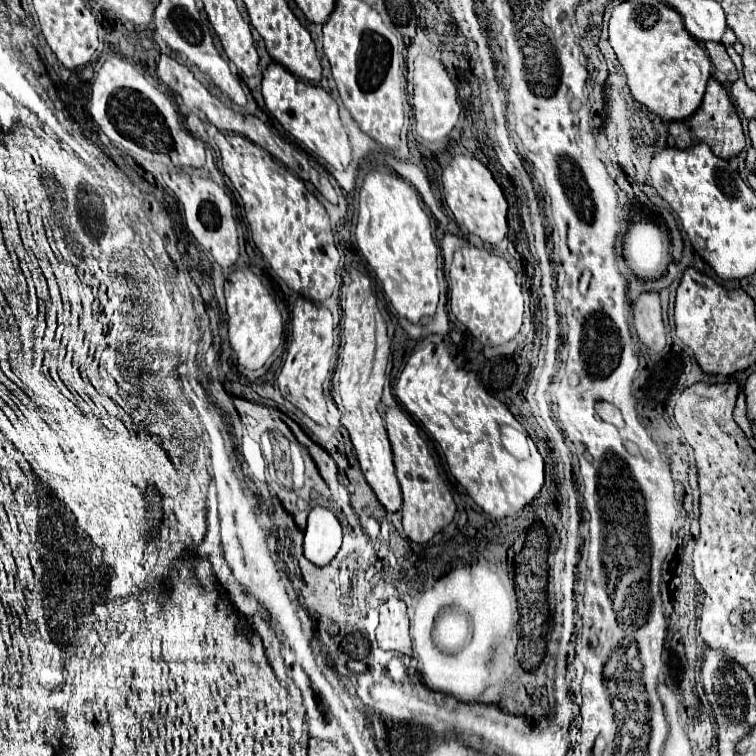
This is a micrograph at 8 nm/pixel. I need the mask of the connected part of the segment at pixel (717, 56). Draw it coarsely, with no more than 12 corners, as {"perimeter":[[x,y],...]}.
{"perimeter":[[705,42],[713,66],[727,74],[729,82],[737,80],[731,62],[721,42]]}

